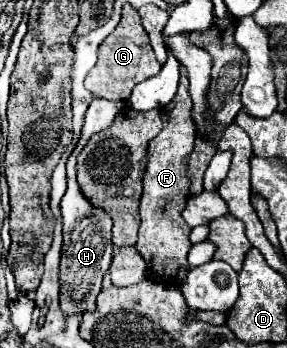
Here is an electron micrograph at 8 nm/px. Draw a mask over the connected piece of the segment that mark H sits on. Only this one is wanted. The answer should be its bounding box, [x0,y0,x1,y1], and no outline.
[59,162,113,316]

